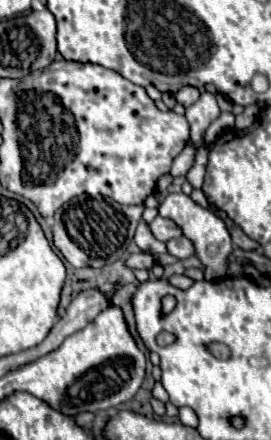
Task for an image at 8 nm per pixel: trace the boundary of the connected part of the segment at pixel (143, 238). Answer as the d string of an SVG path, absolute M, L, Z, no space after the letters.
M140 221L140 225L136 227L134 243L136 243L142 251L148 251L148 253L156 253L156 255L166 253L166 243L156 241L156 237L152 235L152 231L148 229L148 225L146 225L144 221Z

